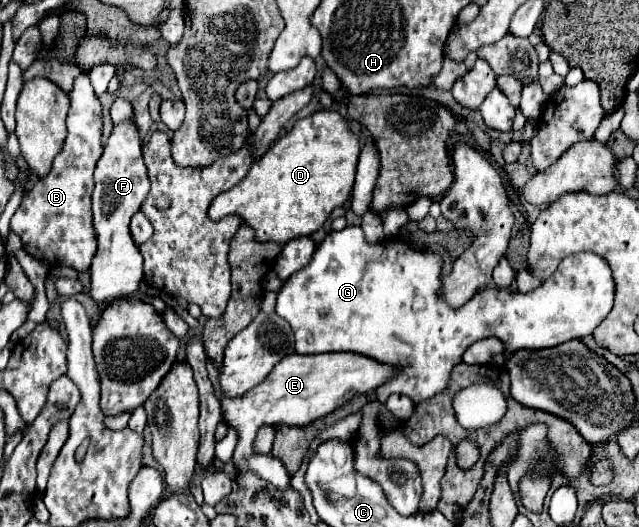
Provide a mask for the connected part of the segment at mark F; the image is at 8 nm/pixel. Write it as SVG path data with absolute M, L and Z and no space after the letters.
M115 125L95 169L93 229L97 233L97 255L93 257L89 287L89 297L95 303L109 303L139 293L139 285L143 279L143 257L129 233L129 221L141 209L149 187L151 181L141 157L141 137L137 125Z

